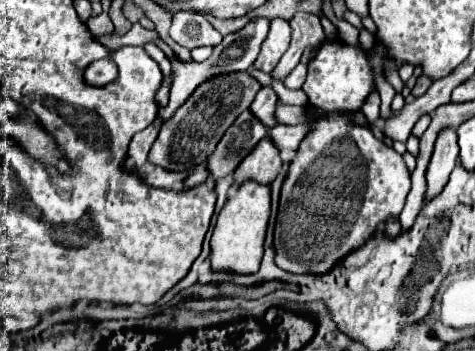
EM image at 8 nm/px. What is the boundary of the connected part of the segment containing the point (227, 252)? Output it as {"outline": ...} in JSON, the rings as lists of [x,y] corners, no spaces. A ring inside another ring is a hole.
{"outline":[[[245,181],[237,195],[231,197],[217,217],[217,225],[211,237],[211,267],[215,271],[253,273],[259,269],[263,257],[263,243],[271,217],[271,185],[257,181]]]}

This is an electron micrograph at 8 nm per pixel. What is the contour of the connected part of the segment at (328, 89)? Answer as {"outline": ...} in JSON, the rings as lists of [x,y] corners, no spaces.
{"outline":[[[325,41],[321,45],[317,57],[307,65],[307,79],[303,83],[303,91],[307,93],[309,103],[313,107],[321,107],[327,113],[361,109],[365,97],[373,87],[373,73],[365,59],[365,51],[337,41]]]}

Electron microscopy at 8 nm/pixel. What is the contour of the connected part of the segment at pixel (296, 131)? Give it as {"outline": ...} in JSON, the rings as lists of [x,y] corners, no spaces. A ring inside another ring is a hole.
{"outline":[[[301,123],[301,125],[275,125],[269,131],[273,131],[273,141],[277,141],[279,155],[283,163],[285,163],[290,162],[293,156],[296,155],[301,141],[309,133],[309,123]]]}

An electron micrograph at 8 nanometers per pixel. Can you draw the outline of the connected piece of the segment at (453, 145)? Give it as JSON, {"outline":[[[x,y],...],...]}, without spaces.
{"outline":[[[445,127],[439,131],[433,157],[427,169],[427,199],[435,197],[449,179],[449,173],[457,165],[459,157],[459,145],[457,145],[457,133],[453,127]]]}

